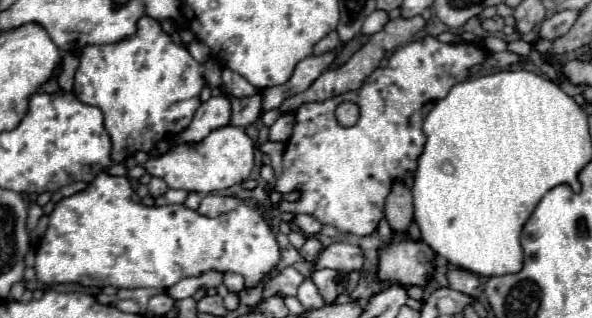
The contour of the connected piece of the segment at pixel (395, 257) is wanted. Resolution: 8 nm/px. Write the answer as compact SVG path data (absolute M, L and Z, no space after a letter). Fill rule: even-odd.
M395 232L391 242L379 250L377 280L403 288L427 286L429 272L437 266L437 254L423 242L411 240L407 232Z

